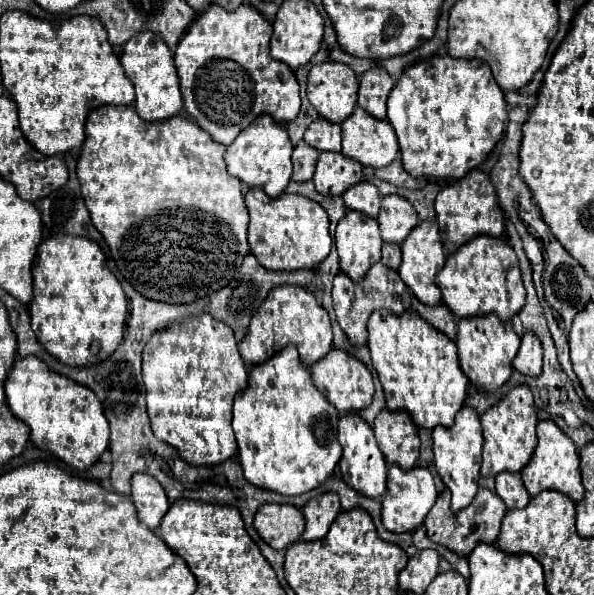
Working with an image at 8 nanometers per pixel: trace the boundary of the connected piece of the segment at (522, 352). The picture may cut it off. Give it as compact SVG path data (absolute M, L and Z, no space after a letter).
M525 333L521 337L521 347L513 359L513 367L529 377L541 375L541 363L543 363L543 347L537 335Z

